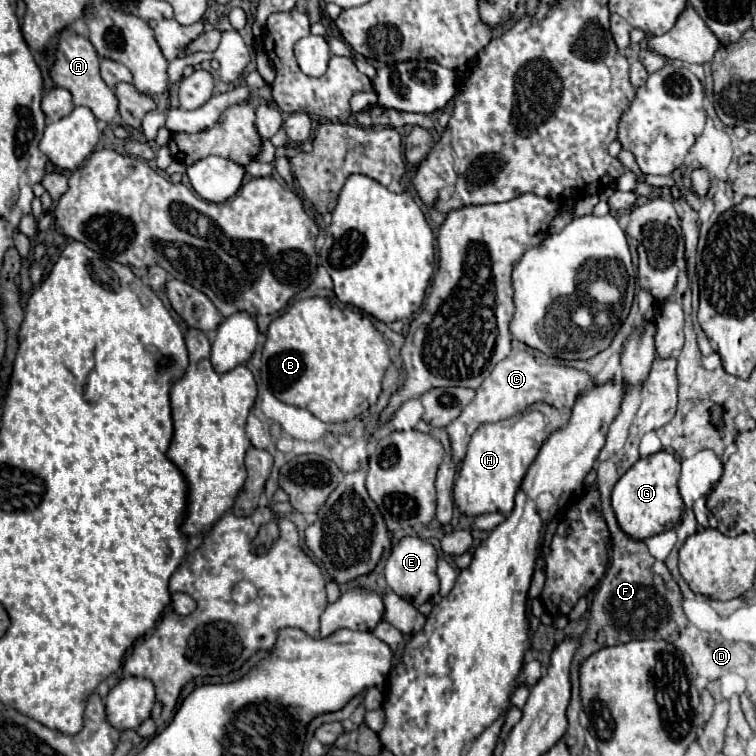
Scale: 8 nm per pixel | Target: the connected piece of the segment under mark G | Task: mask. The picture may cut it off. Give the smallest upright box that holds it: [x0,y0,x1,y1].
[613,450,685,538]

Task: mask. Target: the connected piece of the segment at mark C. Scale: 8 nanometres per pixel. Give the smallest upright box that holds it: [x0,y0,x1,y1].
[445,352,589,466]

